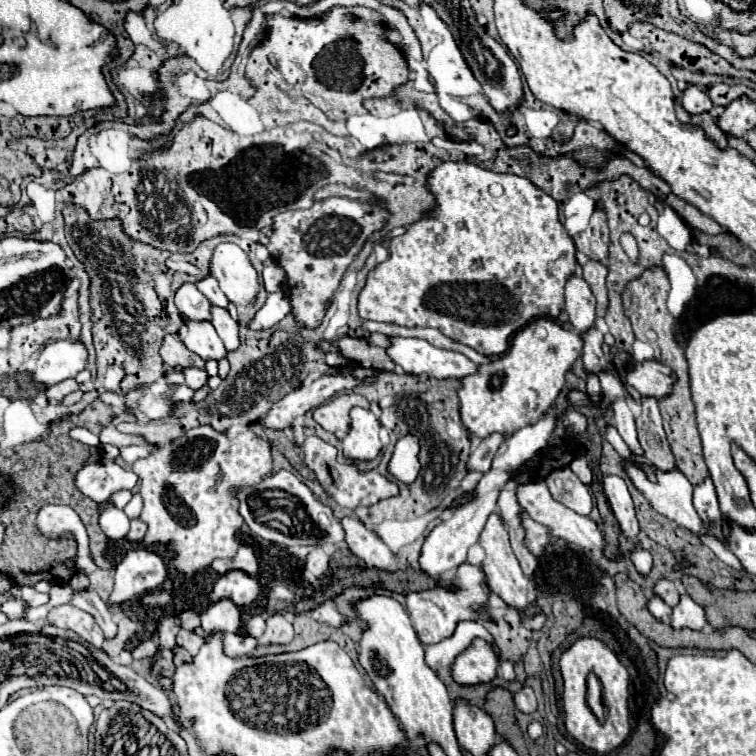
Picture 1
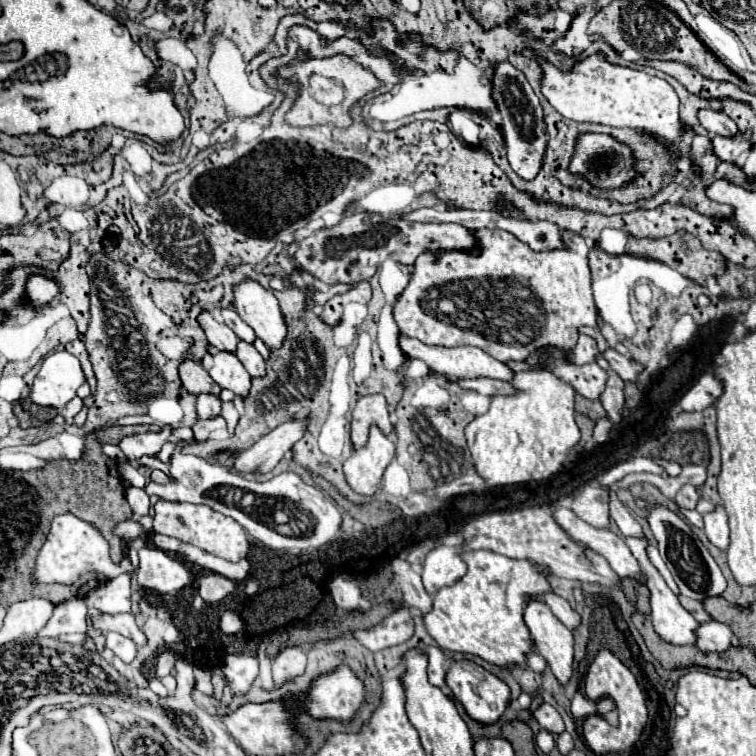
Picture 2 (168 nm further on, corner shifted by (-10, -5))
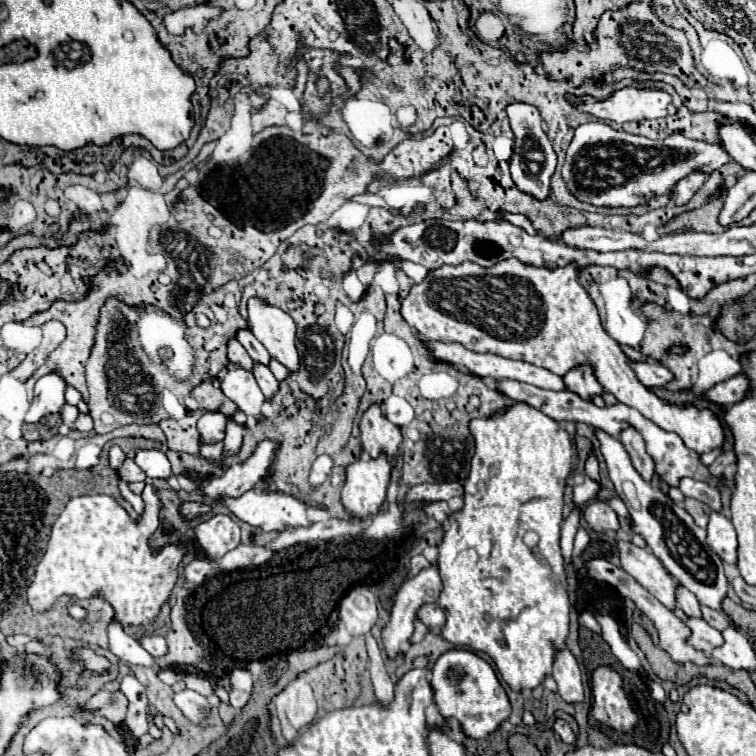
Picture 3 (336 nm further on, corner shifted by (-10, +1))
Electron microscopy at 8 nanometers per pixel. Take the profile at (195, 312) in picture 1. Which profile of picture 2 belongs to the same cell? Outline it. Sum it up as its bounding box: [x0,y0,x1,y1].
[198,312,238,352]

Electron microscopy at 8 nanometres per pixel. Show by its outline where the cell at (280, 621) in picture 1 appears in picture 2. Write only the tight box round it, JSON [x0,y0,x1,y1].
[272,646,306,688]

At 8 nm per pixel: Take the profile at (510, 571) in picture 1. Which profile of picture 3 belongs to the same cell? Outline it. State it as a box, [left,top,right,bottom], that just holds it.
[552,648,584,702]

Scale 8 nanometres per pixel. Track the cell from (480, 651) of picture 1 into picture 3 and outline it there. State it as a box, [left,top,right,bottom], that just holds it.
[430,650,510,738]

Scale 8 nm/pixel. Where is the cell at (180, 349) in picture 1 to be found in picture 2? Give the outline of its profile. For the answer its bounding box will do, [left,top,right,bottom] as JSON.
[180,360,220,396]

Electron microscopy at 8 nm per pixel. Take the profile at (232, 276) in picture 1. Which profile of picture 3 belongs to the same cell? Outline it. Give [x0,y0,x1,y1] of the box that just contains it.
[248,298,298,370]

